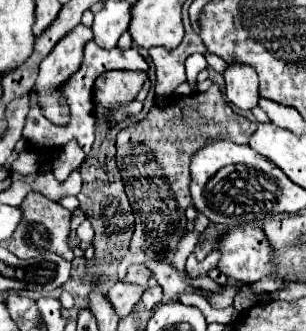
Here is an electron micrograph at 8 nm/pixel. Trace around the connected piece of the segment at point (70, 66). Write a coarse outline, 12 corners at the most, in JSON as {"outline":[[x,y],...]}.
{"outline":[[80,23],[40,63],[44,115],[68,123],[58,89],[82,63],[92,29]]}

